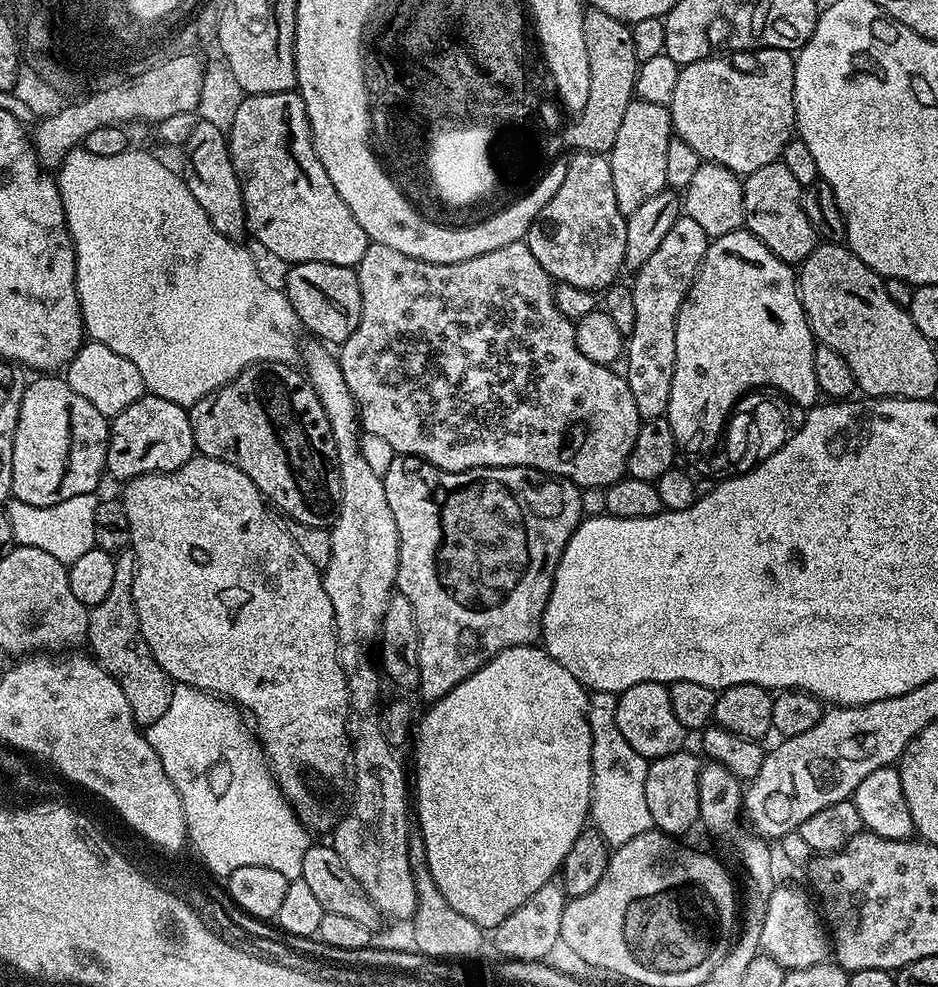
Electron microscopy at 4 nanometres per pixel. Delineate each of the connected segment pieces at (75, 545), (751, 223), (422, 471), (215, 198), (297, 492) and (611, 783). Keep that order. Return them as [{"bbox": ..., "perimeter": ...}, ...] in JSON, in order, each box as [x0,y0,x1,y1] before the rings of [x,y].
[{"bbox":[6,492,101,566],"perimeter":[[[96,492],[78,494],[54,506],[30,506],[18,499],[9,499],[6,511],[10,518],[13,541],[21,548],[46,550],[46,554],[58,558],[58,562],[70,566],[75,560],[82,558],[86,550],[96,547],[95,511],[98,510],[100,501],[101,497]]]},{"bbox":[742,162,818,266],"perimeter":[[[782,162],[762,166],[762,170],[754,170],[743,177],[744,193],[742,194],[742,210],[744,211],[744,228],[753,232],[768,249],[782,262],[799,266],[809,256],[818,243],[818,233],[806,218],[806,210],[802,210],[803,187],[786,170]]]},{"bbox":[382,455,585,702],"perimeter":[[[402,455],[392,459],[390,470],[384,472],[382,479],[400,539],[400,561],[397,566],[395,587],[399,595],[410,598],[410,606],[414,606],[416,615],[416,629],[420,635],[418,693],[420,692],[421,698],[428,700],[427,702],[435,702],[450,694],[450,690],[454,690],[458,682],[470,678],[470,674],[477,672],[485,662],[493,660],[502,650],[523,644],[535,645],[540,640],[542,618],[546,610],[546,602],[550,598],[552,579],[562,558],[562,550],[566,550],[566,542],[570,542],[574,530],[585,515],[580,497],[582,490],[570,480],[561,480],[536,468],[471,468],[461,472],[447,472],[416,456]]]},{"bbox":[182,119,245,241],"perimeter":[[[201,119],[190,132],[190,138],[182,146],[184,152],[184,168],[182,175],[190,194],[198,198],[198,206],[206,210],[206,218],[214,226],[214,230],[234,241],[245,235],[244,223],[244,187],[240,184],[238,174],[232,165],[228,138],[213,123]]]},{"bbox":[188,362,342,528],"perimeter":[[[261,362],[252,364],[246,370],[242,370],[229,384],[223,384],[218,390],[206,394],[196,404],[191,405],[188,417],[190,426],[194,430],[194,442],[196,443],[196,452],[202,456],[218,458],[227,464],[238,466],[254,486],[264,496],[269,505],[281,508],[289,517],[289,521],[305,524],[306,526],[318,526],[319,528],[328,528],[337,517],[340,508],[340,499],[342,498],[342,478],[339,476],[339,460],[336,457],[334,436],[331,433],[330,422],[327,420],[326,411],[322,408],[318,394],[312,389],[307,376],[299,367],[290,364],[279,364],[278,362]]]},{"bbox":[588,692,653,846],"perimeter":[[[592,692],[588,698],[588,721],[592,731],[592,807],[590,824],[610,846],[619,846],[630,842],[630,838],[638,838],[638,834],[653,831],[652,815],[646,807],[646,774],[649,761],[644,759],[626,738],[622,738],[622,730],[618,730],[616,721],[616,698],[614,692]]]}]

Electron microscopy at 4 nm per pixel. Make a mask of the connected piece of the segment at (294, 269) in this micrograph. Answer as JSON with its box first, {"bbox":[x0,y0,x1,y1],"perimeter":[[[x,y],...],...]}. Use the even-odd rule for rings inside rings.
{"bbox":[282,262,362,345],"perimeter":[[[302,262],[291,265],[287,271],[282,288],[301,325],[325,345],[344,344],[362,318],[362,290],[358,290],[355,268],[334,266],[330,262]]]}

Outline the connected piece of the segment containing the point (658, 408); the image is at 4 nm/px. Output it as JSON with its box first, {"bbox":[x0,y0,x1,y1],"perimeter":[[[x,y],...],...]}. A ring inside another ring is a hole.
{"bbox":[626,214,710,421],"perimeter":[[[681,214],[670,226],[666,238],[658,245],[658,250],[646,258],[646,262],[635,269],[630,287],[634,294],[634,330],[626,338],[626,361],[628,360],[628,372],[626,379],[630,386],[630,394],[634,394],[634,406],[638,406],[638,414],[641,421],[650,418],[658,418],[668,411],[670,402],[670,386],[674,382],[674,362],[676,361],[676,319],[678,310],[694,282],[696,272],[700,269],[700,263],[708,249],[710,238],[694,218]]]}

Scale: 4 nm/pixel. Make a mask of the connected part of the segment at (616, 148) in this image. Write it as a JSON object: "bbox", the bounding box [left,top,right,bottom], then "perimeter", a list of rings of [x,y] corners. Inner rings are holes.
{"bbox":[607,98,674,218],"perimeter":[[[633,98],[626,106],[626,114],[618,129],[618,139],[607,153],[610,174],[614,174],[614,198],[618,198],[618,210],[627,218],[654,194],[666,188],[666,146],[674,139],[672,113],[665,105]]]}

